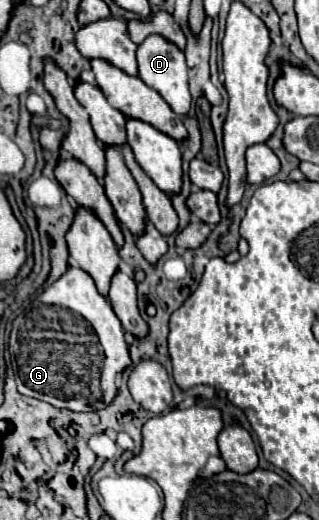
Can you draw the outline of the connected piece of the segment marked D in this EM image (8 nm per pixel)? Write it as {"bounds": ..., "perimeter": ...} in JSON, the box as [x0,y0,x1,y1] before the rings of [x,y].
{"bounds":[137,34,191,116],"perimeter":[[[159,34],[147,36],[139,46],[137,46],[137,64],[139,64],[139,78],[157,90],[165,102],[179,114],[185,116],[191,104],[191,94],[189,94],[189,84],[187,84],[187,64],[185,64],[185,52],[169,42],[167,38]]]}

